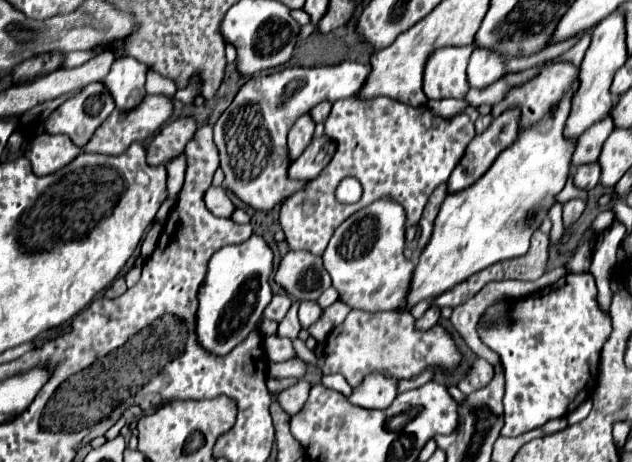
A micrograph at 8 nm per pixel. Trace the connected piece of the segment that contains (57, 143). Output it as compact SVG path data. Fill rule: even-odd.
M40 134L38 138L32 140L28 146L28 160L32 162L32 170L36 176L46 176L52 174L66 164L70 164L82 150L68 140L68 136L58 134Z

